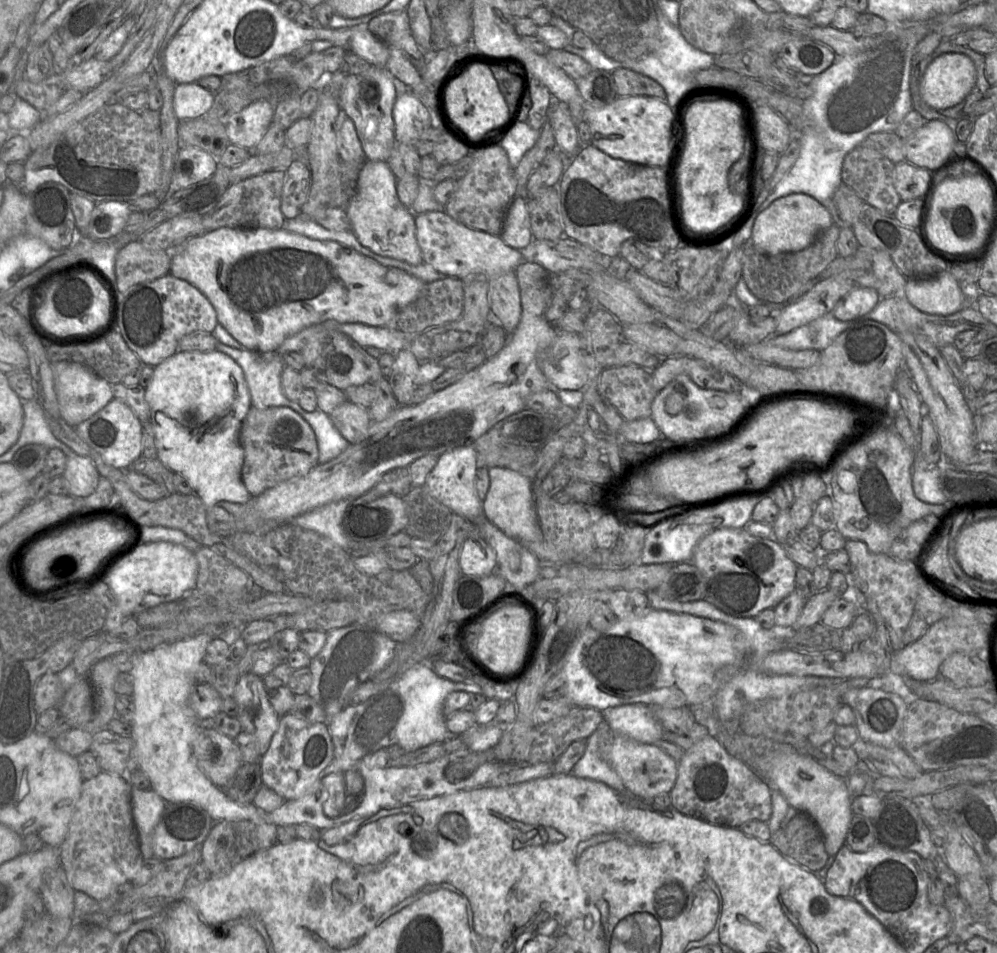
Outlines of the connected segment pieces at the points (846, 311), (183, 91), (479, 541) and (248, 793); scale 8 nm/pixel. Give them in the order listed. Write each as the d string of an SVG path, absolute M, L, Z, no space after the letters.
M855 286L838 301L831 313L841 321L856 319L872 311L880 300L875 289Z
M197 82L176 84L174 111L180 122L204 117L211 109L214 100L215 94L207 91Z
M481 537L467 538L460 551L459 568L462 575L490 575L497 568L496 552Z
M242 762L233 778L221 790L232 801L253 803L253 799L262 785L260 763Z

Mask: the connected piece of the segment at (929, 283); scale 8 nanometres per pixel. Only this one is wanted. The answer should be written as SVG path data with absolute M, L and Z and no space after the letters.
M949 269L933 278L907 279L904 293L915 308L927 314L946 316L970 305Z

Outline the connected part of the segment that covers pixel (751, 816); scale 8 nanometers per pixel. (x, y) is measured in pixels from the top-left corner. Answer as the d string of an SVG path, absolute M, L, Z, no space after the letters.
M710 735L685 750L678 761L677 779L669 794L674 809L715 825L739 828L751 820L768 822L772 814L772 790L769 785L746 763L730 755L721 743Z

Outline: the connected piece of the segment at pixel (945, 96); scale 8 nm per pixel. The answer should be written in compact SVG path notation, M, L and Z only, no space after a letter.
M944 53L927 67L921 83L922 100L931 108L951 108L971 92L976 69L971 58L960 53Z

